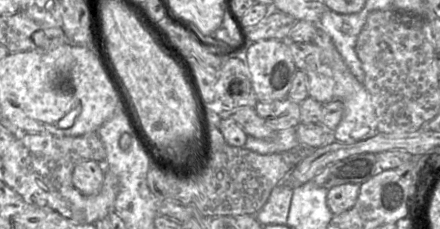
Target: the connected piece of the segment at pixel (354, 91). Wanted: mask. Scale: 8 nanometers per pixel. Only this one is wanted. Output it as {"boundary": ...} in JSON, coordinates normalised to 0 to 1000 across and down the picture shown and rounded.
{"boundary":[[[723,131],[711,188],[732,218],[732,275],[750,288],[757,314],[761,354],[757,437],[773,437],[782,454],[777,524],[757,572],[761,616],[782,629],[802,629],[852,594],[859,581],[857,511],[839,406],[825,367],[798,323],[750,157]]]}

